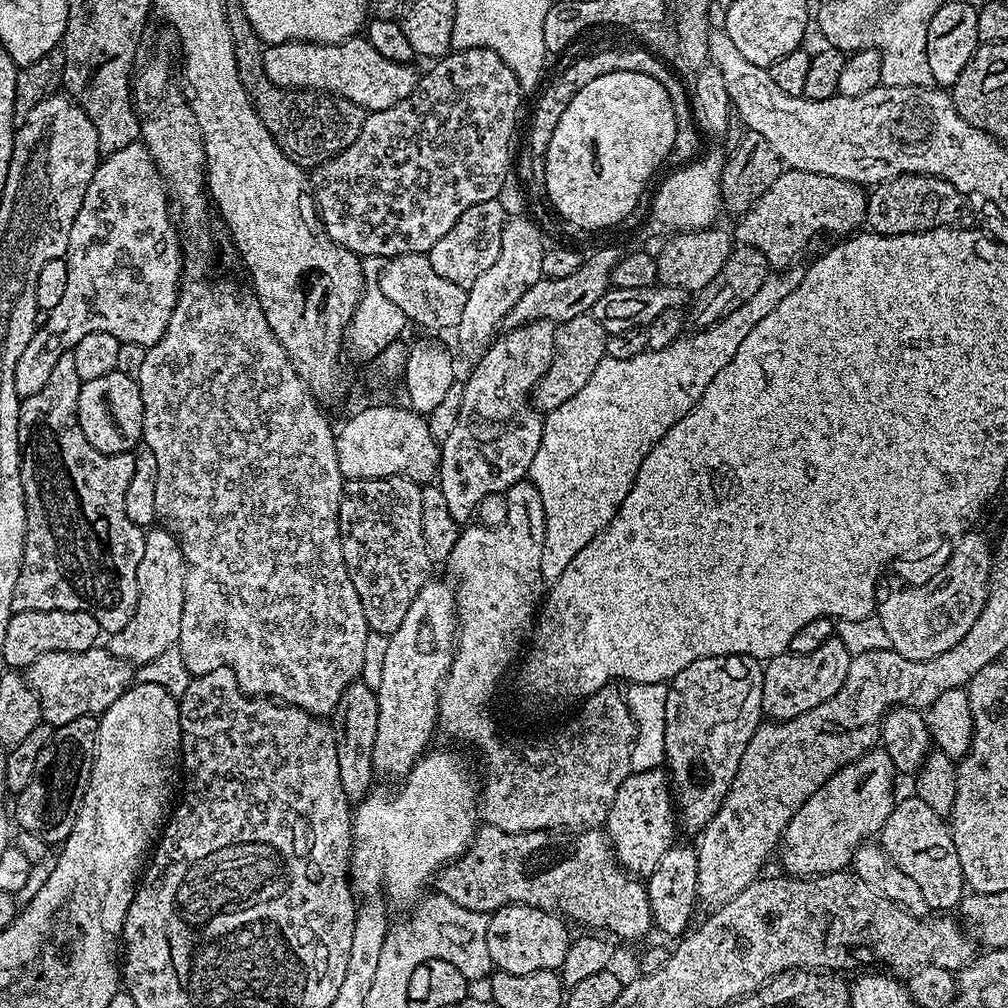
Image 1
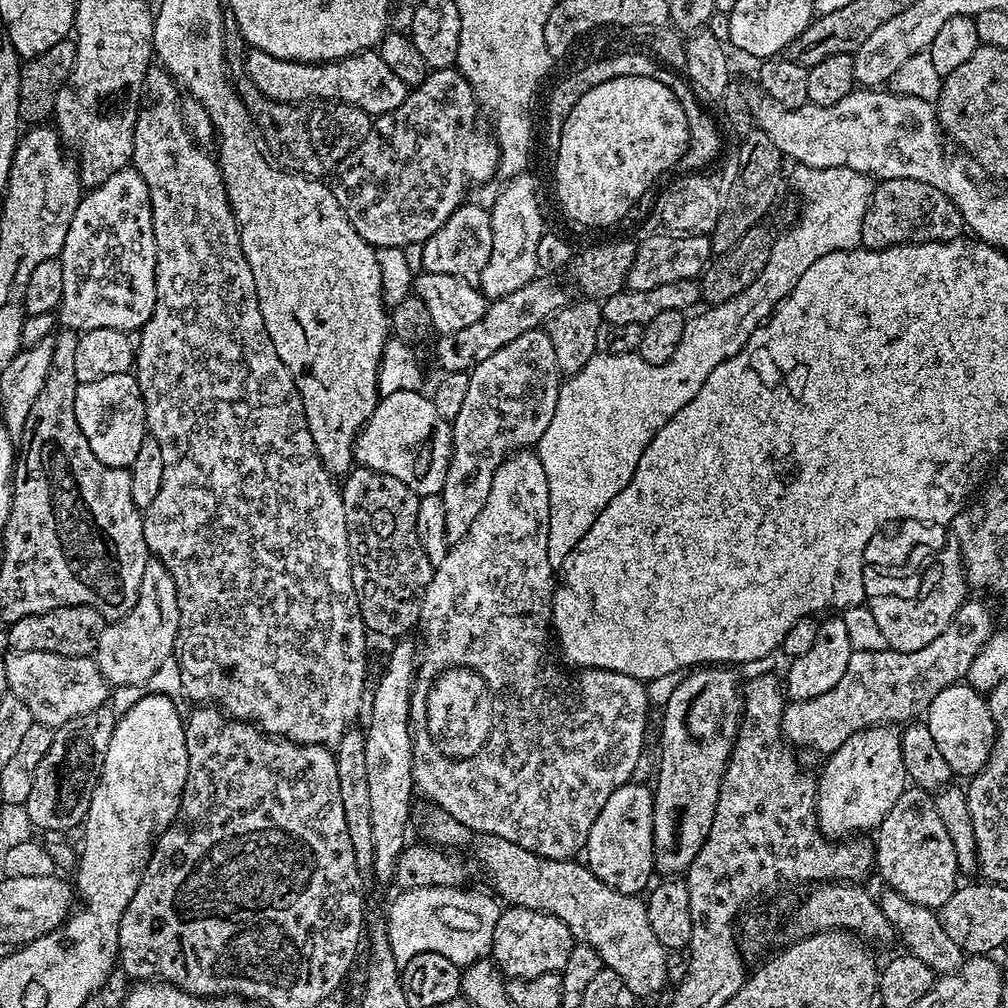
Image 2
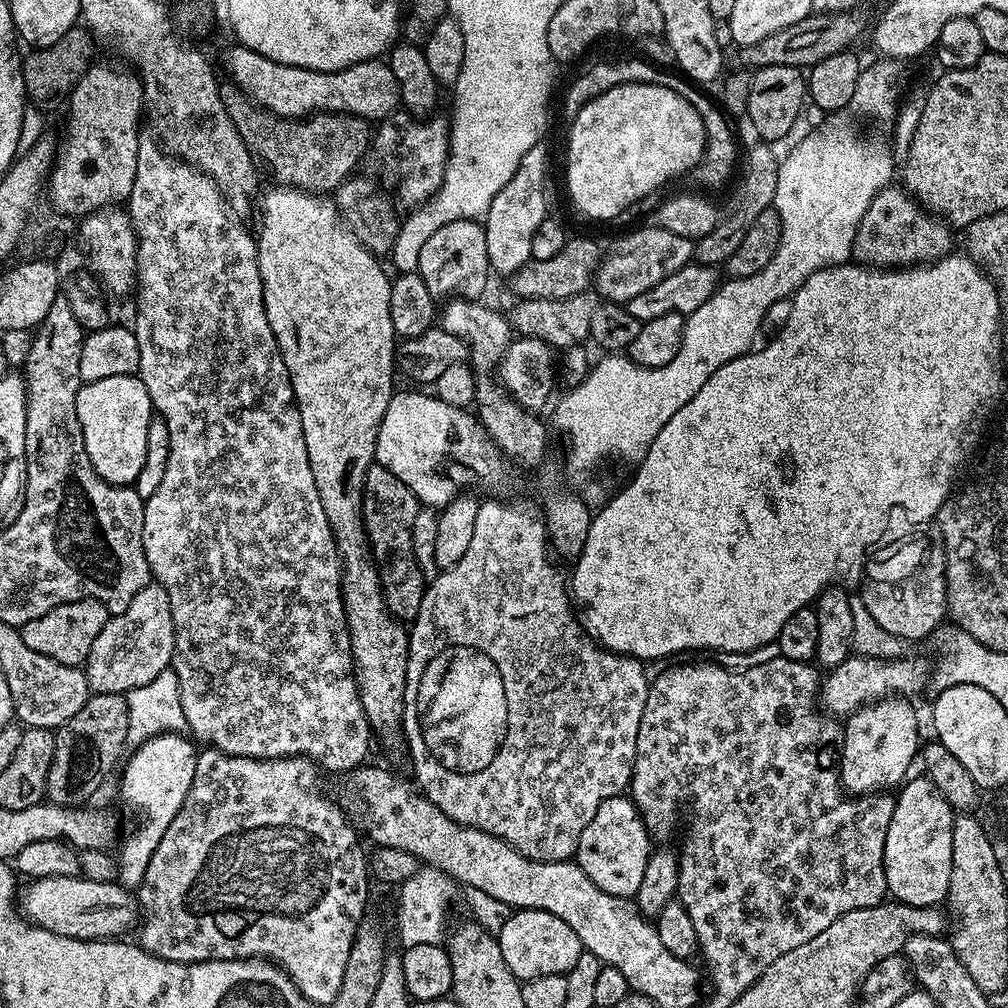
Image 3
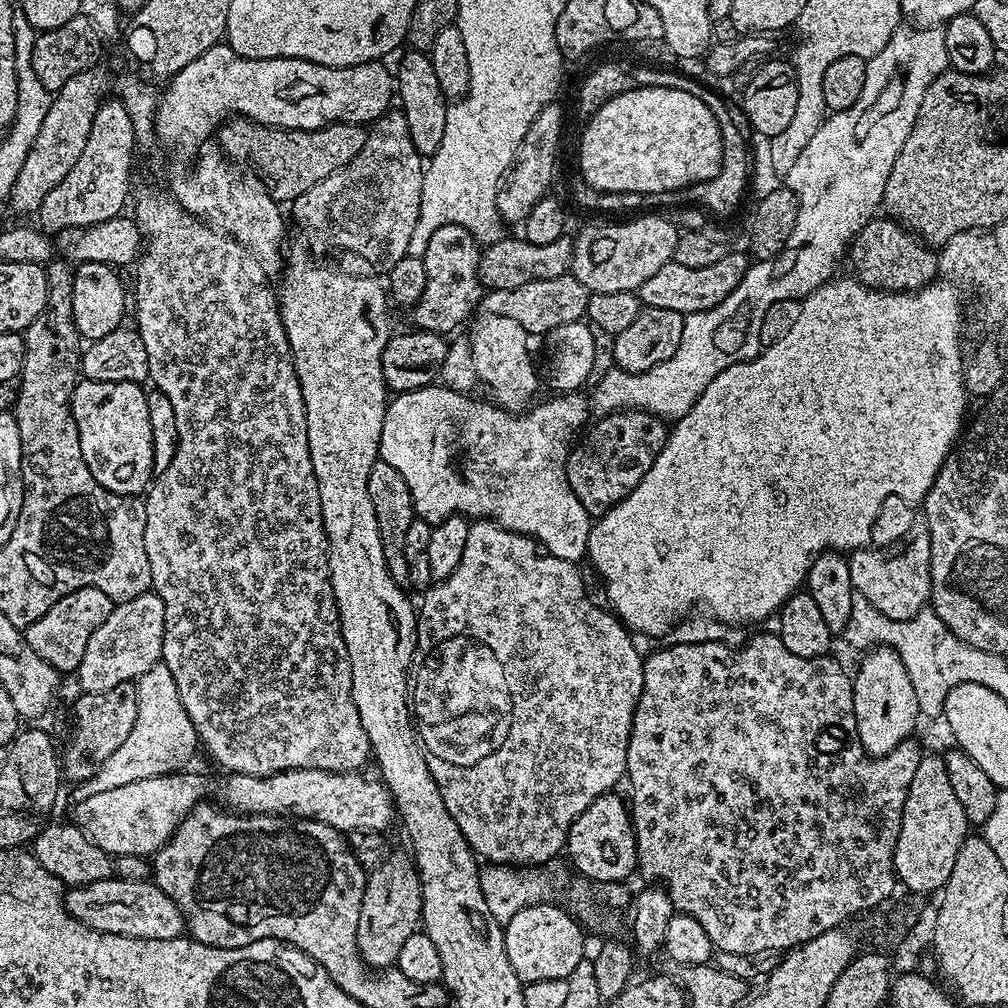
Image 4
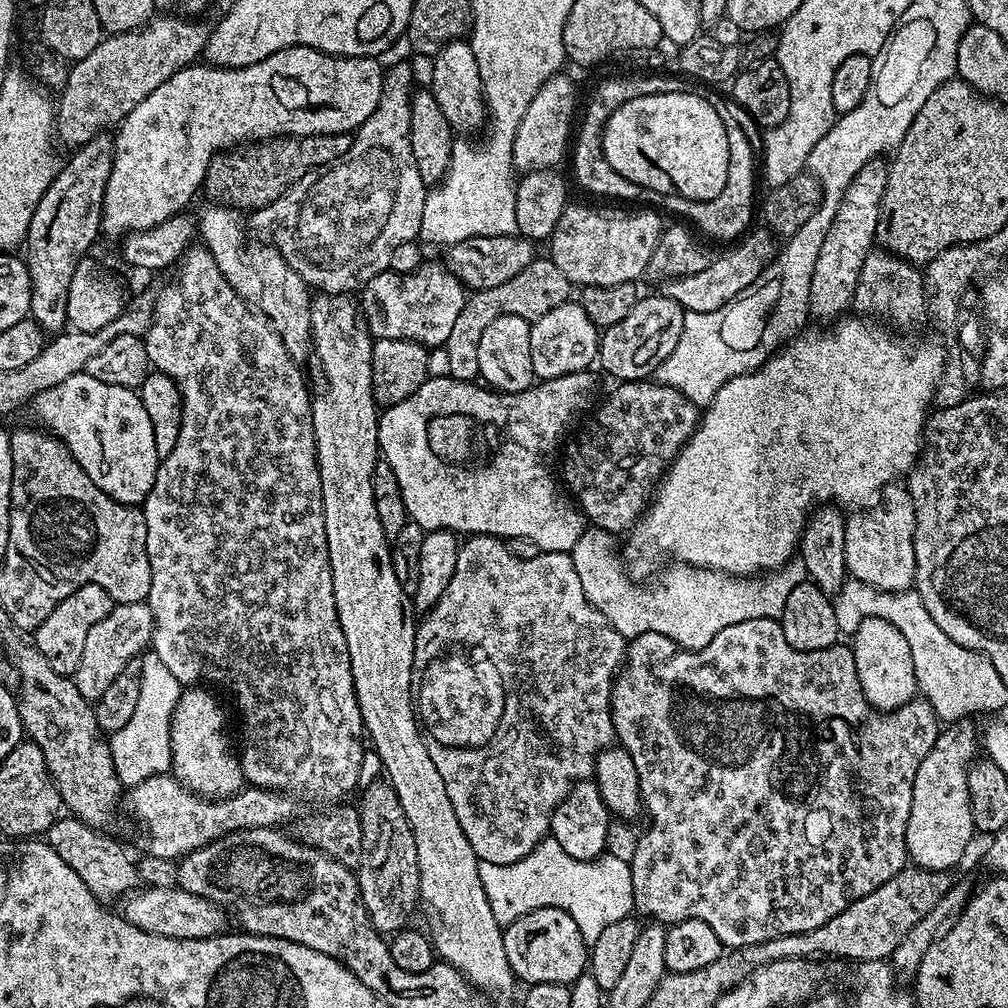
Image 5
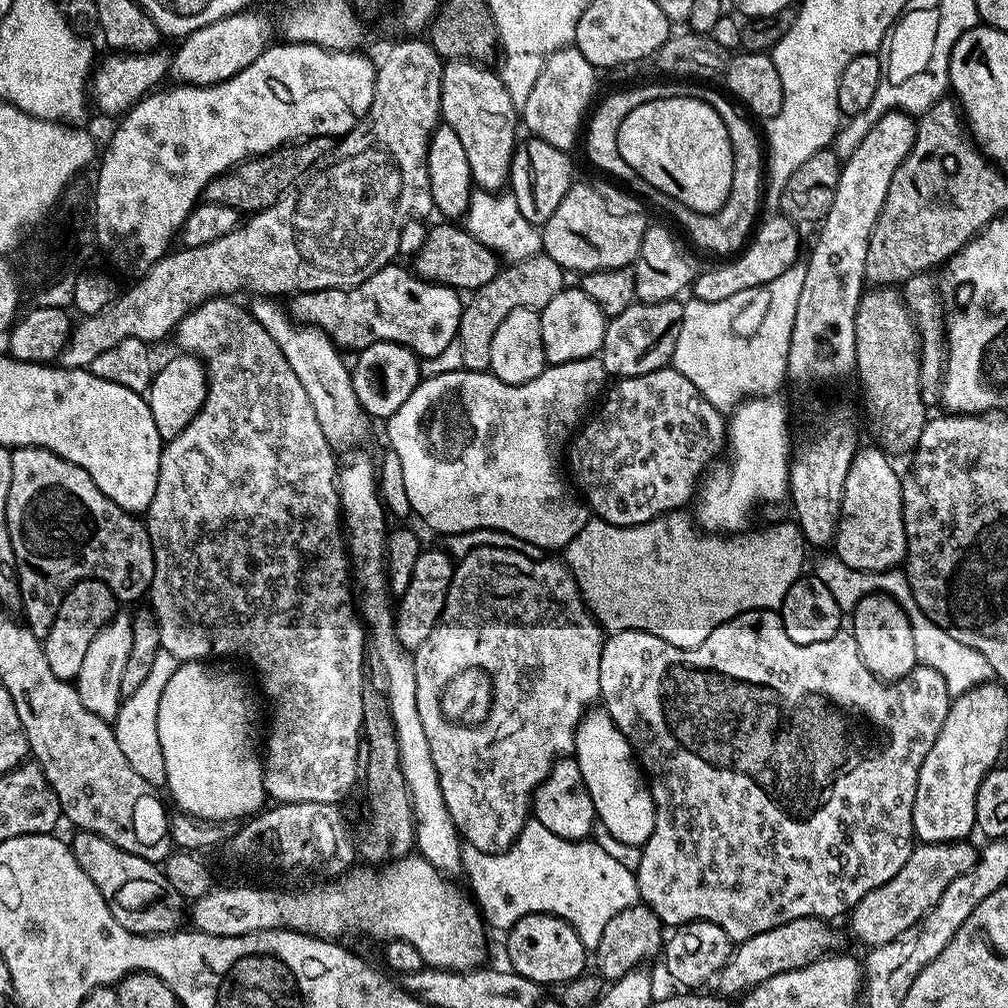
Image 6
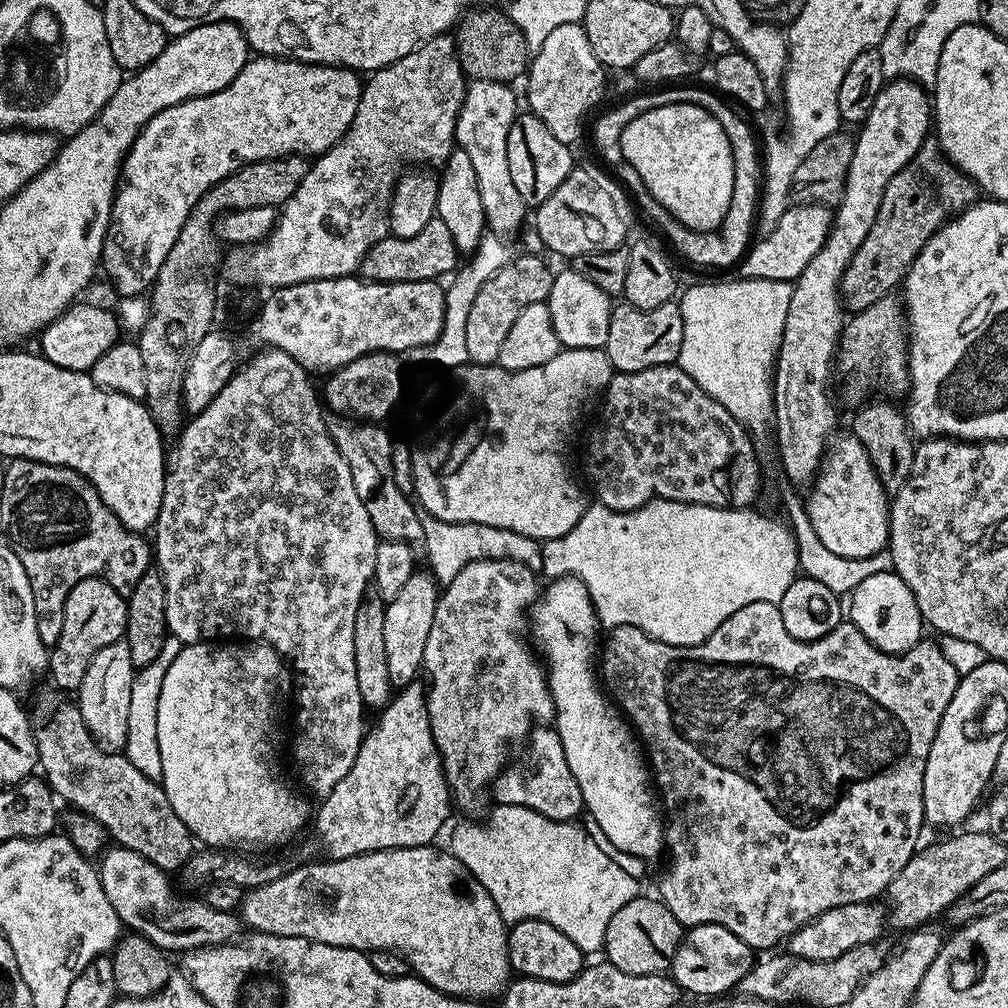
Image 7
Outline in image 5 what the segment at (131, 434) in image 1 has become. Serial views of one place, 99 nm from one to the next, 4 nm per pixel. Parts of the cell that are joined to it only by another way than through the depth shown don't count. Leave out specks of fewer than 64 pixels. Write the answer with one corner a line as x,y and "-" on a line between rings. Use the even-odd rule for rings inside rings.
82,371
66,378
66,382
58,382
58,386
42,390
30,401
30,407
41,420
37,421
72,451
78,466
86,470
94,486
101,488
120,504
143,505
154,486
162,457
154,446
154,426
150,426
150,418
146,415
146,406
142,406
139,391
110,386
110,382
98,382
98,378

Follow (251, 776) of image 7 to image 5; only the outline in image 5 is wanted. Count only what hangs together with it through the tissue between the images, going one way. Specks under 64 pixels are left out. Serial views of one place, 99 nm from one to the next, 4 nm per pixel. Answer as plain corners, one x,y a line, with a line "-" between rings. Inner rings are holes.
188,686
180,693
180,701
172,715
172,771
181,784
184,784
198,796
219,798
232,796
245,787
244,771
239,755
234,751
234,744
228,741
228,732
224,729
224,712
220,704
204,686

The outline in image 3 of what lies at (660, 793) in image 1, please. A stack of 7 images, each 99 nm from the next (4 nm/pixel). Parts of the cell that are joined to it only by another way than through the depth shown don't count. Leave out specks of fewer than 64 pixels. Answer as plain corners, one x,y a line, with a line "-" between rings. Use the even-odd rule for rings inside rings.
621,794
598,806
598,814
590,818
586,830
582,830
582,838
578,838
574,860
590,878
590,882
606,890
606,894
632,898
635,897
638,886
642,886
642,873
646,870
646,862
650,855
648,840
650,841
650,833
648,827
644,825
644,819
640,817
640,811
627,795

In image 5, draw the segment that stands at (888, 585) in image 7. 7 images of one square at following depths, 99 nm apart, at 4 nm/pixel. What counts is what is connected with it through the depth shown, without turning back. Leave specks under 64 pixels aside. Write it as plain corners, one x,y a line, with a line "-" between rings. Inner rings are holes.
866,618
859,631
851,637
850,647
858,670
858,682
862,686
864,697
872,703
873,708
879,708
881,712
892,712
917,695
910,645
902,636
902,631
886,618

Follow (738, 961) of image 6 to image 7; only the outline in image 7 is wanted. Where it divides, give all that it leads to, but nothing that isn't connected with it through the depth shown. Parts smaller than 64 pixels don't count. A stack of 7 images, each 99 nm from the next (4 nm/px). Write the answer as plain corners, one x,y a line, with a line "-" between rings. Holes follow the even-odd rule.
863,900
846,906
834,906
834,910
826,910
818,914
810,922
806,922
794,935
789,936
786,948
798,958
806,958
810,962
826,962
834,958
842,958
846,950
854,950
854,946
875,944
886,928
886,908
883,903

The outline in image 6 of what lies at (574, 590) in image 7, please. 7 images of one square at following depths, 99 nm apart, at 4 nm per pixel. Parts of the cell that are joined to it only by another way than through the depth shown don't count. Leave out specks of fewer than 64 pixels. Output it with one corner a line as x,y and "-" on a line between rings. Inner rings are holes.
596,706
585,712
576,728
574,758
582,770
582,782
590,790
596,820
620,844
642,846
654,834
654,798
647,779
632,751
632,742
610,718
603,707

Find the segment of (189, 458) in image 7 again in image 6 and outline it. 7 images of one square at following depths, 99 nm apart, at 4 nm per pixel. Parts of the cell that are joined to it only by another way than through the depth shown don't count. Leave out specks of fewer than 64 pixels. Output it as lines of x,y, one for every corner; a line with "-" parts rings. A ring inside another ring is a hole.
213,298
207,300
204,304
199,304
197,308
187,312
174,329
174,337
176,336
177,342
180,343
179,351
184,354
195,354
199,356
200,360
203,362
204,370
208,374
208,393
206,394
206,402
202,406
202,410
190,422
190,426
186,426
186,430
182,430
182,434
178,434
172,440
167,441
167,443
163,445
160,454
158,486
154,490
154,498
150,502
146,513
148,533
150,534
150,542
154,550
154,578
152,579
150,589
150,607
158,622
161,649
170,654
174,654
174,658
178,662
187,662
189,660
207,661
209,658
220,658
216,656
241,656
242,659
249,660
249,662
260,671
260,684
264,687
265,694
269,696
268,704
272,707
272,733
268,736
268,748
266,744
266,755
263,757
265,793
267,793
271,799
273,796
273,801
282,804
293,804
294,802
326,802
327,804
340,804
341,801
343,801
344,792
351,790
352,783
354,783
355,780
357,783
358,769
362,764
362,729
364,726
362,694
366,687
366,681
364,681
364,668
366,672
366,629
358,615
358,608
354,603
354,588
350,583
350,561
346,547
346,533
342,527
342,517
340,514
338,456
330,446
330,442
326,442
326,434
322,434
322,426
318,426
318,417
314,415
314,406
310,406
310,397
306,395
306,390
302,386
302,382
298,382
298,377
295,376
294,370
290,370
290,362
286,362
282,350
278,350
278,345
274,342
274,338
270,338
270,334
266,334
266,330
262,330
260,323
252,317
251,311
249,311
245,305
243,308
242,305
235,304
232,300
235,299

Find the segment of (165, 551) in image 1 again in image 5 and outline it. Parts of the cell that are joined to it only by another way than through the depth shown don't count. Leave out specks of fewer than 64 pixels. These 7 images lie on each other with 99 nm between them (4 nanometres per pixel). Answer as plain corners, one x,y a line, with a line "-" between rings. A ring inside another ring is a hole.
147,603
143,604
116,604
112,612
98,622
98,626
90,629
86,638
86,646
82,649
82,662
78,662
78,670
74,677
78,686
78,694
89,702
102,698
106,686
122,674
122,670
131,660
137,659
151,645
154,618
148,609

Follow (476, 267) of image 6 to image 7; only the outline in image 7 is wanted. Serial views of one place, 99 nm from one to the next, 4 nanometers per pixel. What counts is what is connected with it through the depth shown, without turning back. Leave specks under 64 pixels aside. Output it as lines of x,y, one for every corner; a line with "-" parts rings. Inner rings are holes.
433,218
430,222
426,222
426,226
422,226
422,230
418,230
418,234
414,234
414,238
398,238
389,234
385,240
378,242
368,251
358,272
363,279
377,284
439,281
455,273
461,260
462,253
454,246
454,234
450,234
446,222

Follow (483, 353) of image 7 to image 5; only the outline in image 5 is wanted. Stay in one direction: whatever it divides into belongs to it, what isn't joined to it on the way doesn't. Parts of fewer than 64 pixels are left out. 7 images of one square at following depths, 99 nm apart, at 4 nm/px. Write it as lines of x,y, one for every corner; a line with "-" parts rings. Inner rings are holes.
550,258
532,260
526,270
514,274
514,278
502,282
502,286
490,286
481,292
473,291
465,299
462,314
458,314
454,327
450,329
450,338
446,338
442,346
446,358
450,358
448,375
453,376
455,380
475,381
479,377
478,342
482,338
482,330
486,330
486,326
490,326
494,318
521,316
523,320
533,322
556,306
568,302
573,292
574,285

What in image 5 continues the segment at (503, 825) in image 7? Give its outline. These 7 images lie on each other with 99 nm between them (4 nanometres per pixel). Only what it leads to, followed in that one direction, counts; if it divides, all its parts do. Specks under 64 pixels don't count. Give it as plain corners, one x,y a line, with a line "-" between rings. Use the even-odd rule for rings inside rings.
551,838
540,841
526,858
518,862
509,864
490,864
486,868
486,887
490,898
490,910
494,910
494,918
501,922
511,922
522,918
525,912
533,912
539,908
557,908
570,918
574,918
574,923
578,925
578,930
582,930
584,943
591,946
598,942
598,934
606,930
619,920
629,919
634,912
634,886
632,885
632,866
627,859
620,856
605,854
596,857
594,860
579,860
570,858
562,846

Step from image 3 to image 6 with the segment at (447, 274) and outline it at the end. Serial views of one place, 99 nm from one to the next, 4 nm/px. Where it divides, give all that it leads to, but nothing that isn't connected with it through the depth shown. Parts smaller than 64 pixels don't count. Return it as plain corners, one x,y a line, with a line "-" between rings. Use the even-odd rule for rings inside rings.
389,266
378,270
366,282
353,288
327,288
317,292
297,292
291,297
290,315
302,324
311,324
321,328
333,340
337,348
359,350
374,342
398,342
415,352
421,358
437,356
446,350
446,346
457,343
460,330
462,296
457,289
447,288
445,284
432,284
421,280
415,271

